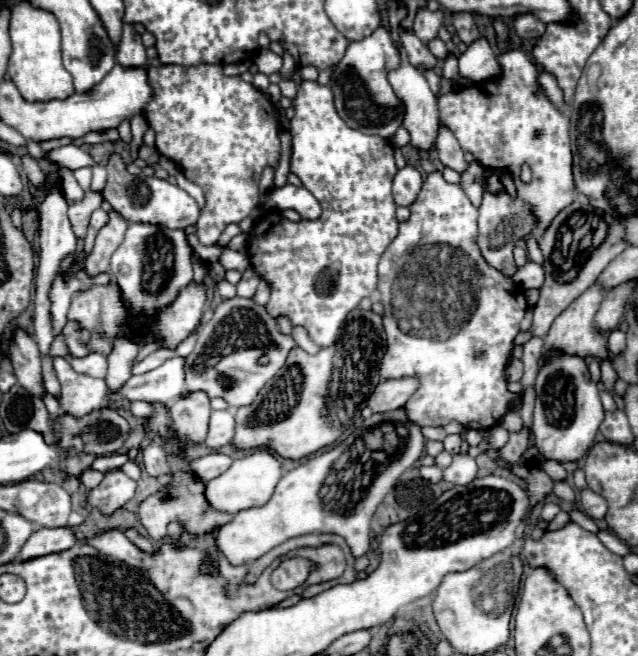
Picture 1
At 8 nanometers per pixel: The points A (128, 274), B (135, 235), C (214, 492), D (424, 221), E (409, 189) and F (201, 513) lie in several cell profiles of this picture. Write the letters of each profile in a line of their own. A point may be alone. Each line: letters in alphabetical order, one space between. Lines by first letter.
A B
C
D
E
F

